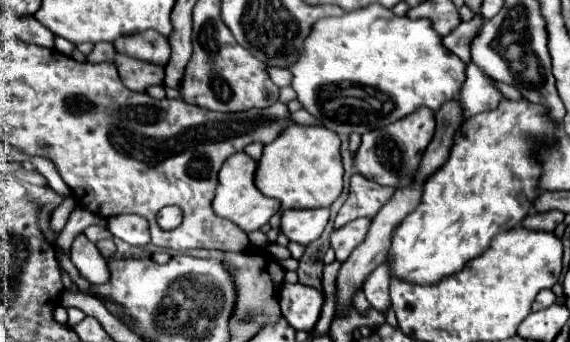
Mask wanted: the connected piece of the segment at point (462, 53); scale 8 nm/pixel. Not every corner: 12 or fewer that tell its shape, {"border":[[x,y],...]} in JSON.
{"border":[[482,16],[460,24],[444,46],[470,62],[470,44],[484,24]]}

